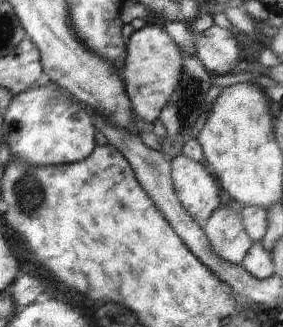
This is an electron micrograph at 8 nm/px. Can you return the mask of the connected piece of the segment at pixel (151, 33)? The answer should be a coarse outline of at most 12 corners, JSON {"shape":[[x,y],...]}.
{"shape":[[159,25],[129,36],[122,78],[136,118],[158,119],[182,76]]}

